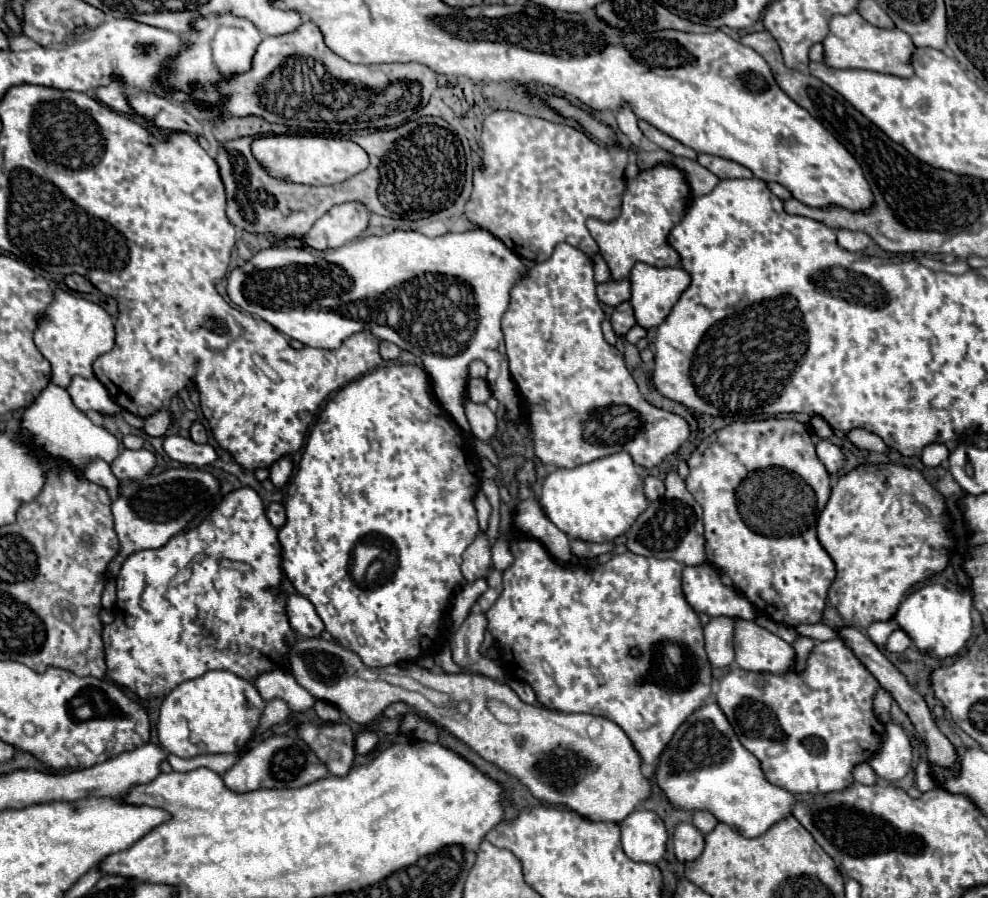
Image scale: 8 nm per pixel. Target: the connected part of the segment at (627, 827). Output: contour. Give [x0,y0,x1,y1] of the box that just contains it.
[618,810,668,864]

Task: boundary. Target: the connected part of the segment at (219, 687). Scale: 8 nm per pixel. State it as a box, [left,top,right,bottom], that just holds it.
[158,670,264,758]

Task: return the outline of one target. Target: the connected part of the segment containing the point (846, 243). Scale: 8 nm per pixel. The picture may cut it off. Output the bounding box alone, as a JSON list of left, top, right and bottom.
[836,228,870,252]

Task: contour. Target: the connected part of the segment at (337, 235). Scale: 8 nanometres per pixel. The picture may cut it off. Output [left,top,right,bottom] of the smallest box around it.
[306,202,370,250]

